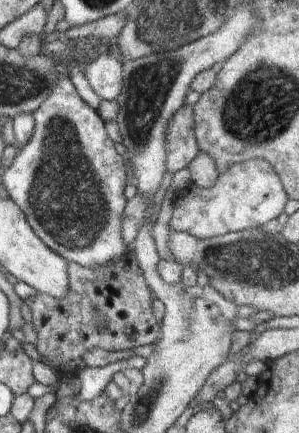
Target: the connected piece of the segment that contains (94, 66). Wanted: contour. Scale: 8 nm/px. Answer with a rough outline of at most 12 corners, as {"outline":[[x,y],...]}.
{"outline":[[115,51],[84,65],[92,90],[117,101],[124,81]]}

